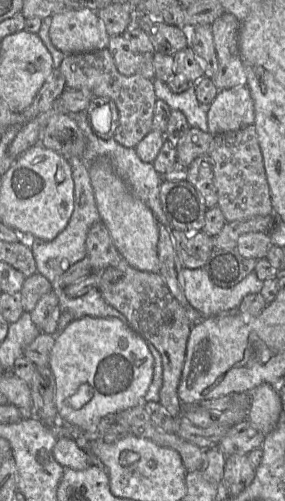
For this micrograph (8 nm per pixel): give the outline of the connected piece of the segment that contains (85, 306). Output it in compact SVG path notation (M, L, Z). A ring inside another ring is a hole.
M91 289L83 296L77 298L69 298L65 295L64 290L54 290L58 297L58 307L61 312L69 312L73 319L79 319L84 316L92 317L115 317L122 321L126 320L114 307L109 305L102 297L98 289Z

